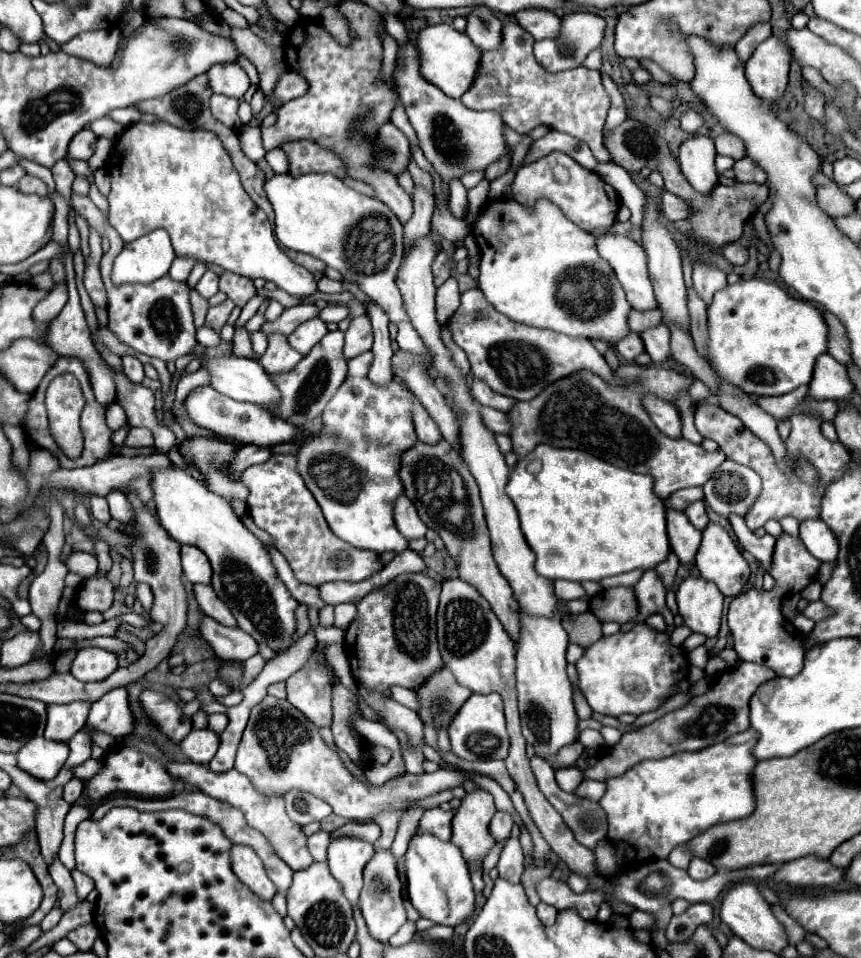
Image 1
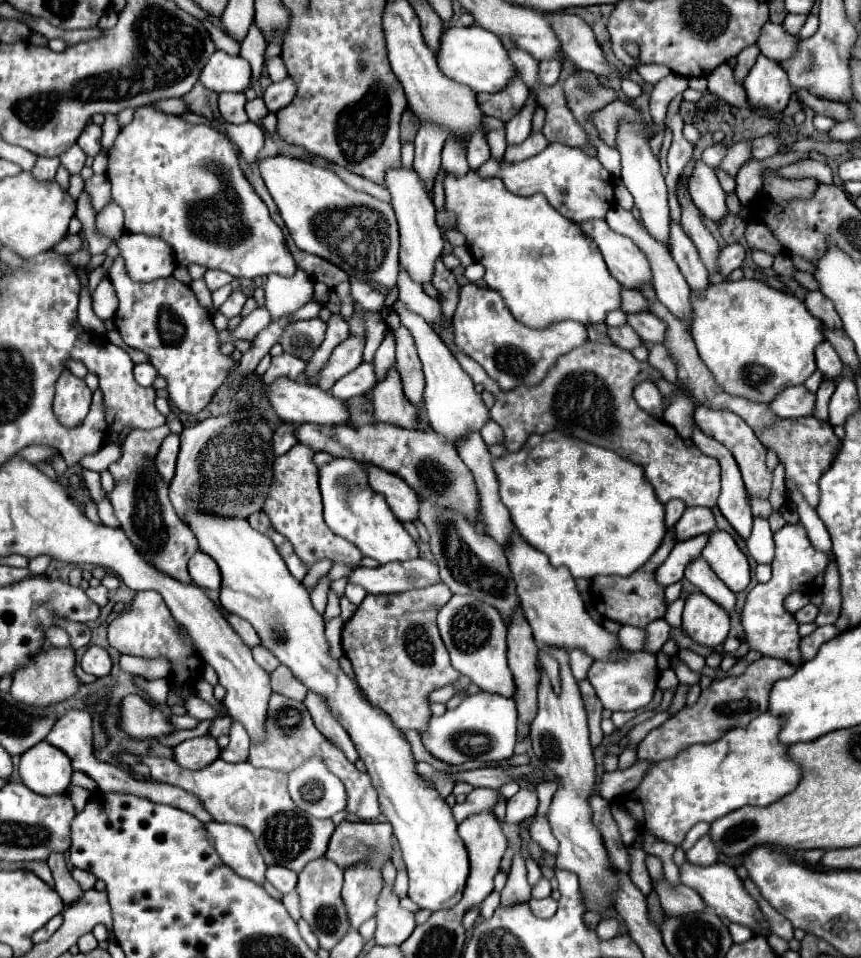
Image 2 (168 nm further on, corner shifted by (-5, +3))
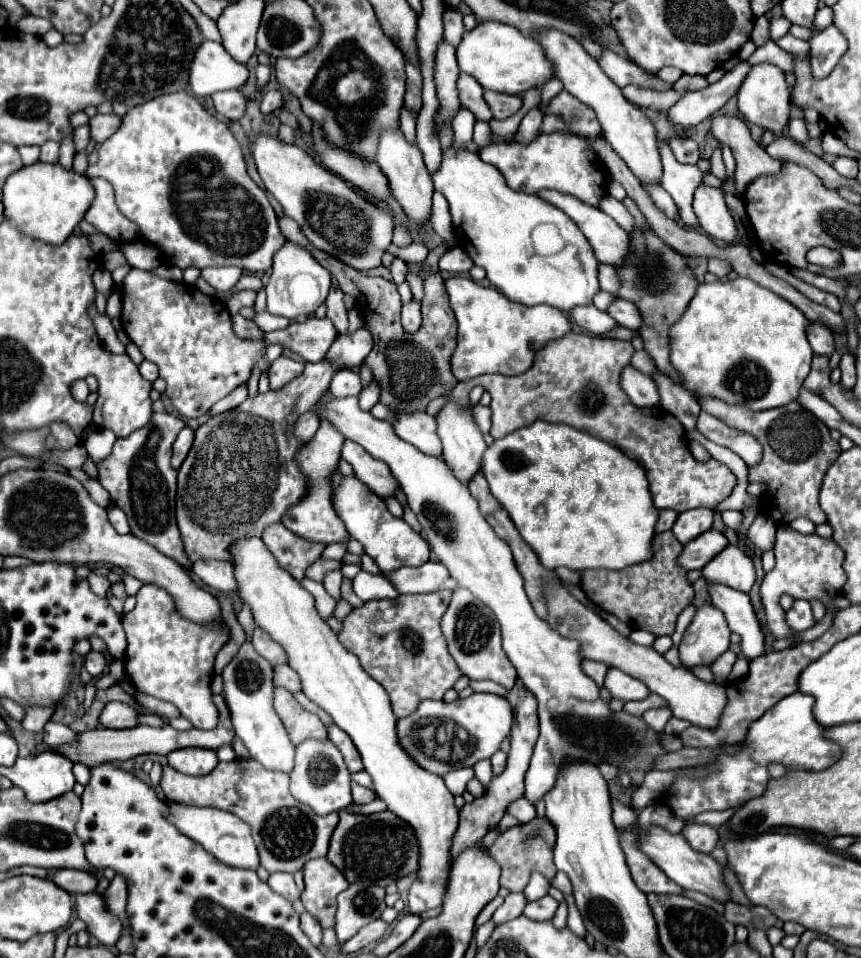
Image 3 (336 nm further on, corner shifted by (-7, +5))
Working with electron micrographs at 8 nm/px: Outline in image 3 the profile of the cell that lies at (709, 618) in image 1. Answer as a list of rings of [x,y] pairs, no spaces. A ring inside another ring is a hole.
[[[705,604],[705,606],[697,608],[695,618],[693,618],[691,626],[687,628],[687,632],[683,634],[683,640],[679,644],[681,666],[685,666],[689,670],[693,670],[697,666],[711,666],[729,648],[729,636],[731,636],[731,630],[729,630],[721,610],[717,610],[711,604]]]

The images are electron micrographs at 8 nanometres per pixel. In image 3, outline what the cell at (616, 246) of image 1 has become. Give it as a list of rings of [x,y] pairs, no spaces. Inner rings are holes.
[[[541,190],[537,196],[543,198],[545,202],[549,202],[549,204],[553,204],[555,208],[563,210],[579,226],[579,230],[589,240],[589,244],[591,244],[591,248],[593,248],[593,252],[595,252],[599,262],[611,264],[611,266],[619,266],[619,264],[625,262],[625,256],[629,252],[629,238],[627,238],[627,232],[615,220],[611,220],[607,214],[603,214],[595,206],[587,206],[585,202],[579,202],[577,198],[571,198],[571,194],[559,194],[559,192],[553,192],[553,190]]]

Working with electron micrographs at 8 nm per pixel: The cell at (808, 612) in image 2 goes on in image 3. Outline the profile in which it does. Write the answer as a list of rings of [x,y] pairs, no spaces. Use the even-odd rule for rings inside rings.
[[[795,600],[791,610],[785,612],[785,620],[787,620],[789,628],[795,632],[803,632],[803,630],[811,628],[815,624],[811,604],[807,600]]]

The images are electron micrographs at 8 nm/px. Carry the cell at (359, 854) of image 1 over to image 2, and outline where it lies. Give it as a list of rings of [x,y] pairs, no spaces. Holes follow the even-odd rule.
[[[353,864],[353,868],[345,868],[343,880],[343,900],[349,912],[351,928],[357,930],[365,920],[375,916],[375,900],[381,892],[381,872],[371,864]]]

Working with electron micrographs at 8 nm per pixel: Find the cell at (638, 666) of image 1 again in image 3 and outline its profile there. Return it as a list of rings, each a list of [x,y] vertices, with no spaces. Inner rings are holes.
[[[609,668],[607,676],[605,676],[605,688],[611,692],[613,698],[621,698],[625,702],[643,700],[649,694],[649,690],[647,690],[647,686],[643,686],[643,682],[627,676],[623,670],[617,670],[617,668]]]

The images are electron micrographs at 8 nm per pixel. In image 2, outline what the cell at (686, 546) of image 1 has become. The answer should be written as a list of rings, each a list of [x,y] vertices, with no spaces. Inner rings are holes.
[[[703,556],[689,562],[689,566],[685,568],[685,578],[693,586],[697,586],[705,596],[709,596],[717,604],[721,604],[727,612],[733,610],[735,594],[717,578],[717,574],[709,568],[709,564],[707,564],[707,560]]]

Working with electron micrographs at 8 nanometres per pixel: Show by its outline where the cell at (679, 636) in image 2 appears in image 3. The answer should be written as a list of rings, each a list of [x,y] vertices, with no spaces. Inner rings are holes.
[[[661,532],[653,538],[653,556],[645,562],[627,566],[623,570],[583,570],[581,588],[585,594],[603,610],[615,614],[619,620],[627,622],[635,630],[647,630],[655,636],[671,636],[675,632],[677,616],[691,604],[693,586],[687,580],[687,570],[681,570],[677,558],[683,544],[673,536],[673,532]]]

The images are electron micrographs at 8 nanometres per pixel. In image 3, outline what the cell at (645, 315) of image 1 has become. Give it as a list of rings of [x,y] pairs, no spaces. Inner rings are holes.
[[[599,264],[599,284],[601,284],[601,290],[607,290],[607,292],[611,292],[613,296],[617,296],[617,290],[619,290],[617,270],[615,270],[613,266]]]

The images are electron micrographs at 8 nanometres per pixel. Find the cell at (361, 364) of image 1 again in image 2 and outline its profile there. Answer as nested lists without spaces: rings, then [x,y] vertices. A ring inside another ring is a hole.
[[[363,362],[353,372],[345,374],[341,380],[337,380],[331,388],[331,394],[341,400],[349,400],[353,396],[361,396],[361,394],[369,392],[375,386],[375,382],[377,382],[377,376],[375,376],[373,362]]]

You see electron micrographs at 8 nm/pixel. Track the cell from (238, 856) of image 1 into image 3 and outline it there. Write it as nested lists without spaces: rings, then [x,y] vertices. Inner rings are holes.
[[[165,800],[165,806],[167,806],[165,818],[171,818],[171,824],[175,824],[181,834],[185,834],[187,838],[201,844],[217,860],[221,860],[227,866],[257,870],[259,854],[257,854],[255,842],[251,838],[251,828],[243,820],[235,818],[235,814],[229,814],[227,810],[219,810],[219,808],[177,804],[177,802],[171,802],[171,800]]]

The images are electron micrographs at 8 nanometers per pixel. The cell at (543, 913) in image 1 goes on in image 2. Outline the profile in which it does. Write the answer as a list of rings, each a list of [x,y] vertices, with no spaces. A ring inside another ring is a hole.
[[[551,896],[543,900],[529,900],[529,906],[537,918],[551,918],[557,912],[557,902]]]

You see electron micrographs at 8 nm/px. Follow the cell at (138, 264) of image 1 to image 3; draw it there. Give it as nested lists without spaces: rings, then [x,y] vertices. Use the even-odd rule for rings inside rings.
[[[137,240],[137,242],[129,242],[123,246],[123,254],[129,262],[131,268],[137,270],[153,270],[159,266],[159,252],[155,246]]]

